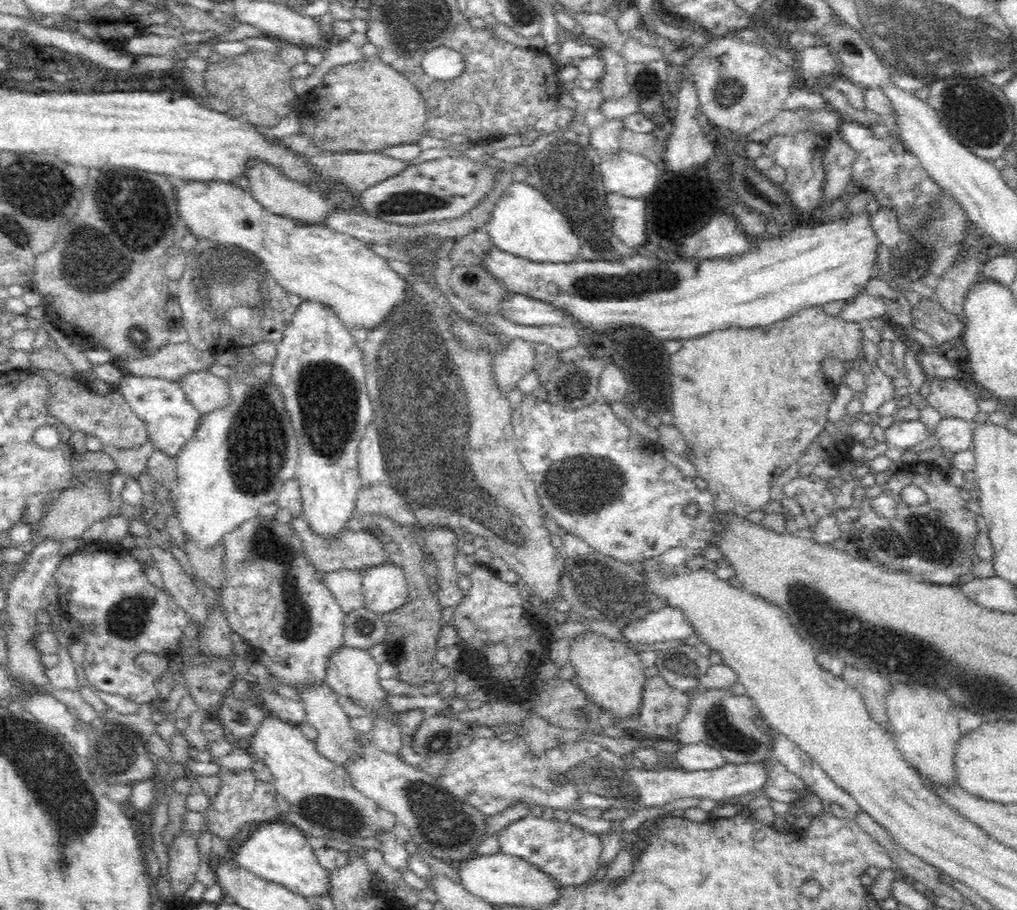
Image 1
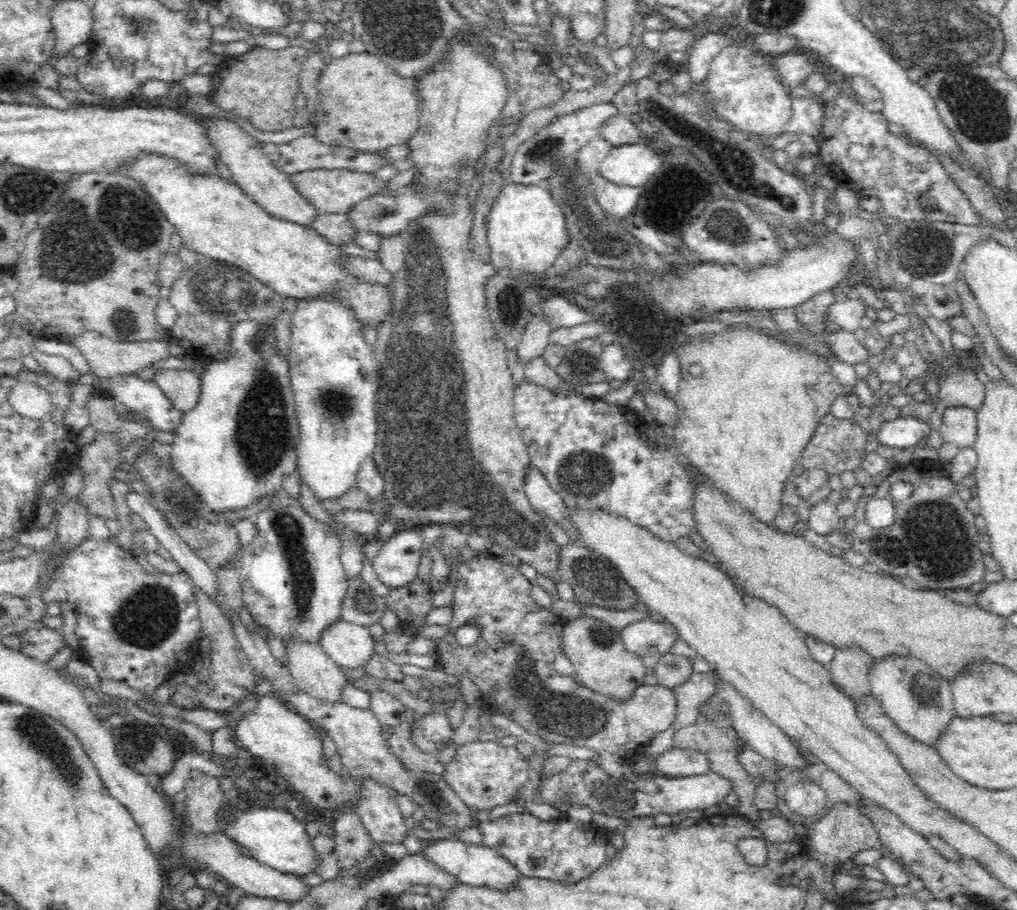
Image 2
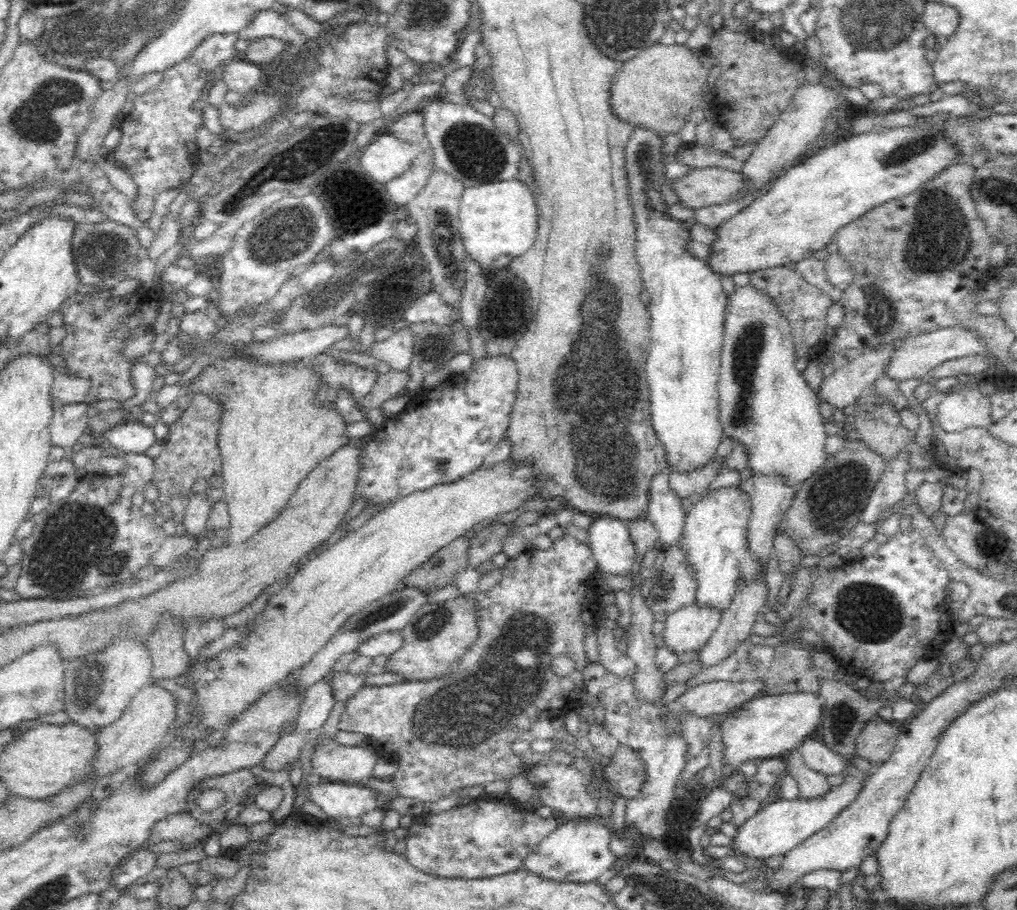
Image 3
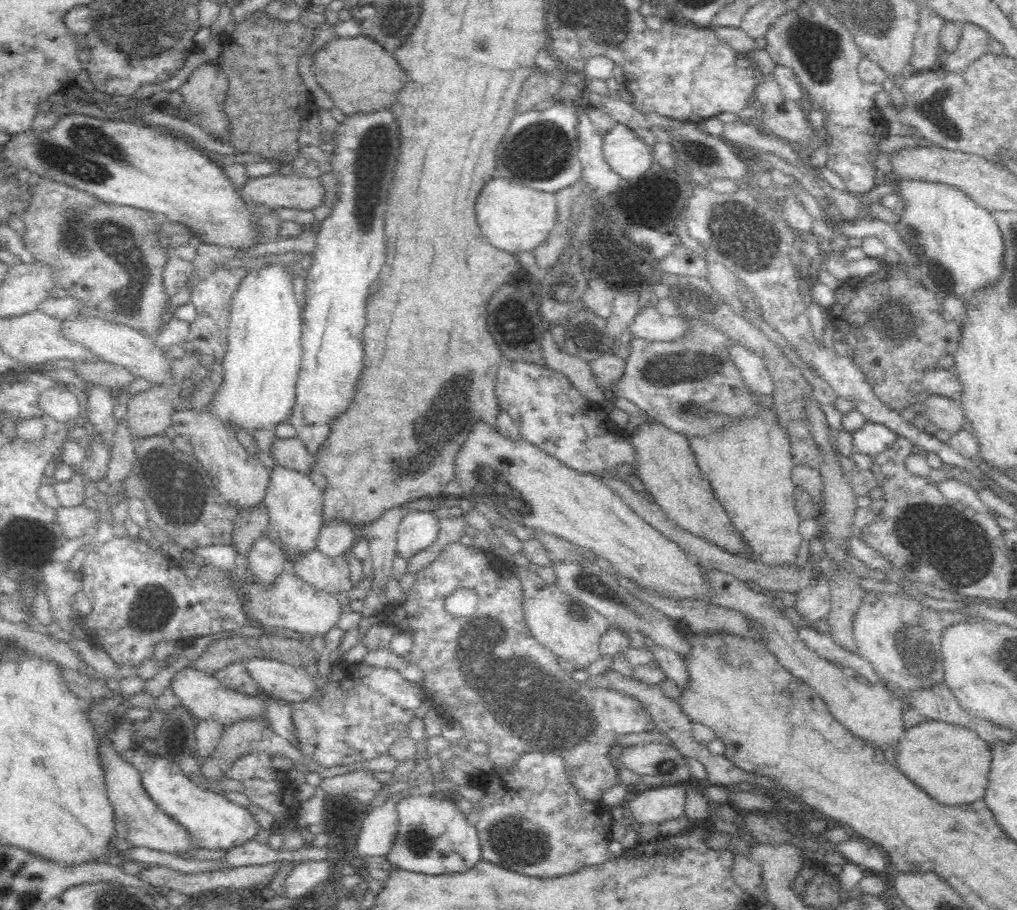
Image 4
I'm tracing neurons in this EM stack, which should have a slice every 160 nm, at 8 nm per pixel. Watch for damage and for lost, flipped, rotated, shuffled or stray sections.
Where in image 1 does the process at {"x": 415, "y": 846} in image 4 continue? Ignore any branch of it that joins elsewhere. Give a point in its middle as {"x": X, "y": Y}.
{"x": 506, "y": 881}

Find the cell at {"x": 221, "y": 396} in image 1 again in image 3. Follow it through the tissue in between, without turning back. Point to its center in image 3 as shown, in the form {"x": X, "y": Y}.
{"x": 847, "y": 383}

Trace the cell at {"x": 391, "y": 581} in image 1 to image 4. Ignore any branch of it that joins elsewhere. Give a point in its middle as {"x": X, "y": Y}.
{"x": 418, "y": 530}

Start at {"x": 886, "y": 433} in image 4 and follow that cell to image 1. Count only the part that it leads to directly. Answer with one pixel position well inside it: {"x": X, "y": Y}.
{"x": 905, "y": 434}

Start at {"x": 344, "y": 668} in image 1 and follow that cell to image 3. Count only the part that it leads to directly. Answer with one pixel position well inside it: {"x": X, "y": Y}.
{"x": 687, "y": 631}

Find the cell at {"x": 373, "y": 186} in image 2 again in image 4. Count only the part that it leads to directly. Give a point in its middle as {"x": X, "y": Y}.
{"x": 294, "y": 191}

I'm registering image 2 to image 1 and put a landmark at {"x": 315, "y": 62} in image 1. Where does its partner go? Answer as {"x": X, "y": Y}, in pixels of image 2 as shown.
{"x": 313, "y": 68}

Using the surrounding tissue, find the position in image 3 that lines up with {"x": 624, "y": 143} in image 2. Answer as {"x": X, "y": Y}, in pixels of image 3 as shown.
{"x": 394, "y": 142}

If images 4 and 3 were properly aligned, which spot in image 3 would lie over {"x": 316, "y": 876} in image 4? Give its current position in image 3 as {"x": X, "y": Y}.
{"x": 700, "y": 876}

